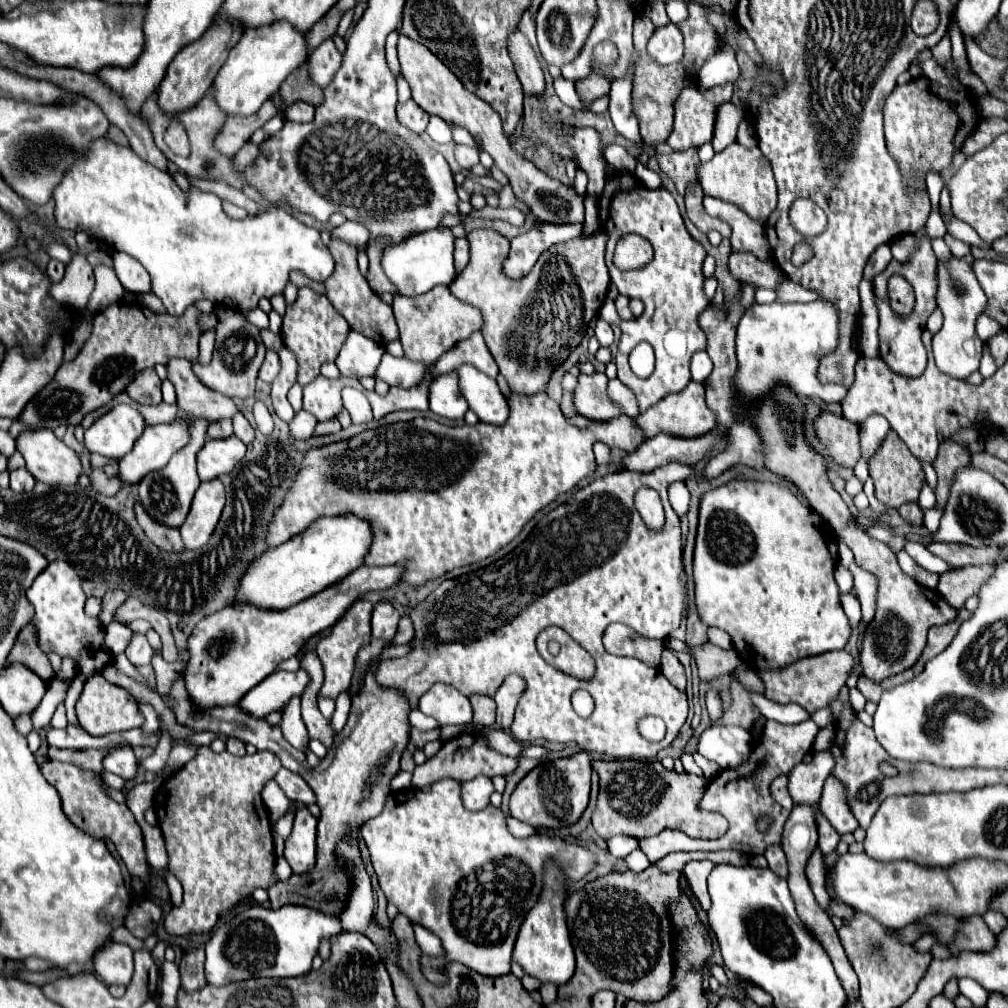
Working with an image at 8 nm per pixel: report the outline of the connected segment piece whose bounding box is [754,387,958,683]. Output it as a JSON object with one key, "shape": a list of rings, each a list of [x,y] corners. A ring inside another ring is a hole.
{"shape":[[[780,387],[770,397],[766,397],[754,413],[764,451],[766,451],[766,465],[772,473],[788,479],[794,487],[800,489],[800,493],[808,499],[812,509],[822,515],[828,525],[834,529],[838,541],[844,541],[856,557],[858,567],[878,577],[878,597],[876,597],[876,615],[866,625],[862,651],[860,651],[860,665],[864,669],[864,675],[870,681],[880,683],[886,677],[892,677],[896,673],[902,673],[910,669],[924,645],[926,645],[926,631],[932,625],[944,625],[956,619],[958,609],[952,607],[938,591],[926,589],[914,579],[910,579],[898,565],[898,559],[894,551],[884,545],[878,539],[872,539],[868,531],[854,521],[848,505],[842,501],[842,497],[832,489],[828,477],[826,477],[826,463],[824,459],[812,451],[802,437],[802,415],[804,407],[798,401],[798,397]]]}

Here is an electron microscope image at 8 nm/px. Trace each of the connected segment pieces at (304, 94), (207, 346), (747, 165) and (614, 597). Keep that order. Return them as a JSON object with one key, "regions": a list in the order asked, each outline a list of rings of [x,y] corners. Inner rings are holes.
{"regions":[[[[304,61],[304,65],[300,65],[300,69],[296,73],[292,73],[292,77],[286,77],[286,81],[278,93],[280,93],[280,97],[284,97],[284,101],[288,101],[288,107],[294,101],[306,101],[316,107],[324,99],[322,91],[316,89],[316,85],[312,85],[308,81],[308,61]]],[[[210,329],[200,337],[200,359],[198,359],[198,363],[208,365],[210,357],[212,357],[212,349],[214,349],[214,337],[216,337],[216,329]]],[[[734,141],[724,151],[716,153],[710,161],[698,163],[696,175],[706,195],[718,197],[726,203],[740,207],[750,219],[754,219],[760,225],[768,221],[768,217],[777,206],[776,179],[772,167],[768,165],[768,159],[764,157],[764,153],[760,153],[758,147],[746,149],[738,141]]],[[[670,463],[654,469],[652,473],[618,471],[596,479],[584,489],[578,489],[570,501],[544,515],[532,533],[502,559],[456,579],[442,581],[442,585],[410,613],[416,629],[414,651],[408,657],[382,661],[376,673],[378,683],[404,691],[410,705],[416,709],[420,695],[424,695],[438,681],[456,687],[464,695],[480,693],[492,697],[502,681],[510,673],[516,673],[526,681],[526,689],[520,695],[512,723],[512,733],[518,741],[574,741],[580,749],[604,753],[612,759],[654,759],[660,749],[666,749],[674,741],[680,727],[686,723],[686,693],[680,693],[668,683],[668,679],[664,679],[664,675],[660,675],[660,671],[650,669],[642,661],[634,657],[610,655],[602,645],[602,635],[610,623],[624,623],[644,637],[668,637],[680,627],[682,617],[688,613],[688,583],[682,559],[680,517],[670,507],[666,489],[670,483],[686,479],[690,471],[690,465]],[[640,487],[652,487],[660,493],[666,511],[666,527],[658,533],[648,531],[634,509],[632,497]],[[552,625],[564,629],[594,657],[596,673],[590,681],[568,677],[540,657],[536,637],[542,629]],[[576,689],[586,689],[596,703],[590,719],[578,717],[572,709],[570,697]],[[648,715],[662,717],[666,723],[666,737],[658,743],[646,741],[638,731],[638,721]]]]}

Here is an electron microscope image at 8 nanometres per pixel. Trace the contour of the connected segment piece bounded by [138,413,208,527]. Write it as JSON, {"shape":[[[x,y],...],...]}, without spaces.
{"shape":[[[188,413],[182,415],[182,419],[186,421],[188,425],[188,435],[190,435],[190,441],[186,445],[186,449],[180,449],[178,453],[172,455],[172,459],[168,461],[168,465],[160,471],[154,471],[152,475],[146,475],[140,485],[138,485],[138,495],[140,495],[140,501],[144,505],[144,509],[160,523],[164,525],[170,525],[170,527],[180,527],[188,515],[188,509],[190,509],[190,503],[192,503],[192,497],[194,497],[194,491],[198,489],[198,473],[196,473],[196,453],[204,447],[204,441],[206,441],[206,429],[208,429],[208,423],[204,419],[198,419],[198,417],[188,417]]]}

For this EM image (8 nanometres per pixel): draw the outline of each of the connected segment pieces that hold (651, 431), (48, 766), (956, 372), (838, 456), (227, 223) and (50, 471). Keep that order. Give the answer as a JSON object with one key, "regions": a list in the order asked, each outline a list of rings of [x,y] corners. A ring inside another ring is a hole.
{"regions":[[[[690,381],[684,391],[664,397],[660,403],[652,405],[646,413],[640,413],[638,417],[634,417],[634,421],[636,425],[640,425],[646,439],[656,437],[660,433],[668,433],[676,437],[702,437],[704,433],[712,431],[716,425],[714,413],[704,403],[704,385],[696,381]]],[[[48,761],[40,769],[42,769],[42,775],[46,777],[46,781],[50,781],[50,785],[54,785],[56,791],[60,793],[62,809],[70,817],[70,821],[74,825],[80,825],[80,829],[84,829],[86,833],[92,833],[94,837],[112,839],[112,843],[116,845],[116,851],[122,857],[122,861],[126,863],[128,871],[132,875],[138,875],[146,883],[148,891],[152,891],[162,901],[168,901],[170,893],[168,893],[166,883],[156,879],[156,877],[152,877],[152,873],[150,873],[150,867],[148,867],[148,861],[146,861],[146,853],[144,853],[142,831],[140,831],[134,815],[130,813],[130,809],[126,805],[120,805],[120,803],[112,801],[102,791],[100,775],[94,775],[90,771],[84,771],[84,769],[76,767],[76,765],[60,763],[60,761]]],[[[952,257],[948,261],[948,265],[938,263],[938,295],[936,295],[936,301],[938,301],[938,307],[944,313],[944,325],[932,339],[936,367],[950,377],[966,379],[968,375],[972,375],[980,367],[984,343],[978,339],[978,335],[974,331],[974,323],[976,323],[976,317],[984,311],[984,305],[986,305],[986,295],[980,289],[978,281],[972,273],[972,267],[968,263],[956,259],[956,257]]],[[[822,413],[814,419],[814,429],[818,441],[824,445],[824,453],[838,467],[854,469],[856,461],[862,457],[860,427],[842,415]]],[[[106,137],[94,141],[86,159],[76,161],[76,165],[66,171],[54,191],[54,199],[56,225],[72,231],[78,227],[80,231],[88,231],[94,239],[112,245],[116,251],[136,257],[150,273],[152,291],[162,299],[170,315],[182,315],[192,301],[202,297],[246,315],[258,307],[262,297],[284,293],[292,271],[302,271],[308,279],[324,283],[336,267],[332,253],[322,243],[318,231],[294,219],[286,209],[270,207],[258,217],[230,219],[222,209],[222,199],[214,193],[204,193],[200,189],[184,193],[168,173],[142,161],[130,147],[118,147]]],[[[50,429],[22,431],[16,437],[16,447],[26,461],[26,469],[48,485],[76,485],[82,465],[78,455],[66,447]]]]}

